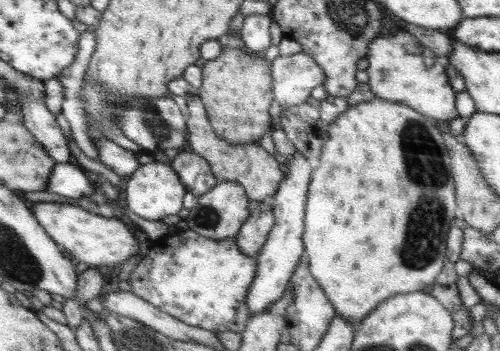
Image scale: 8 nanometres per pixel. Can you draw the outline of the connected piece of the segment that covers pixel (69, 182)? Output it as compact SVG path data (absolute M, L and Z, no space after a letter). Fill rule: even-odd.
M71 161L56 165L46 190L60 194L60 196L78 199L92 196L94 184L92 184L92 179L86 176L85 170Z

